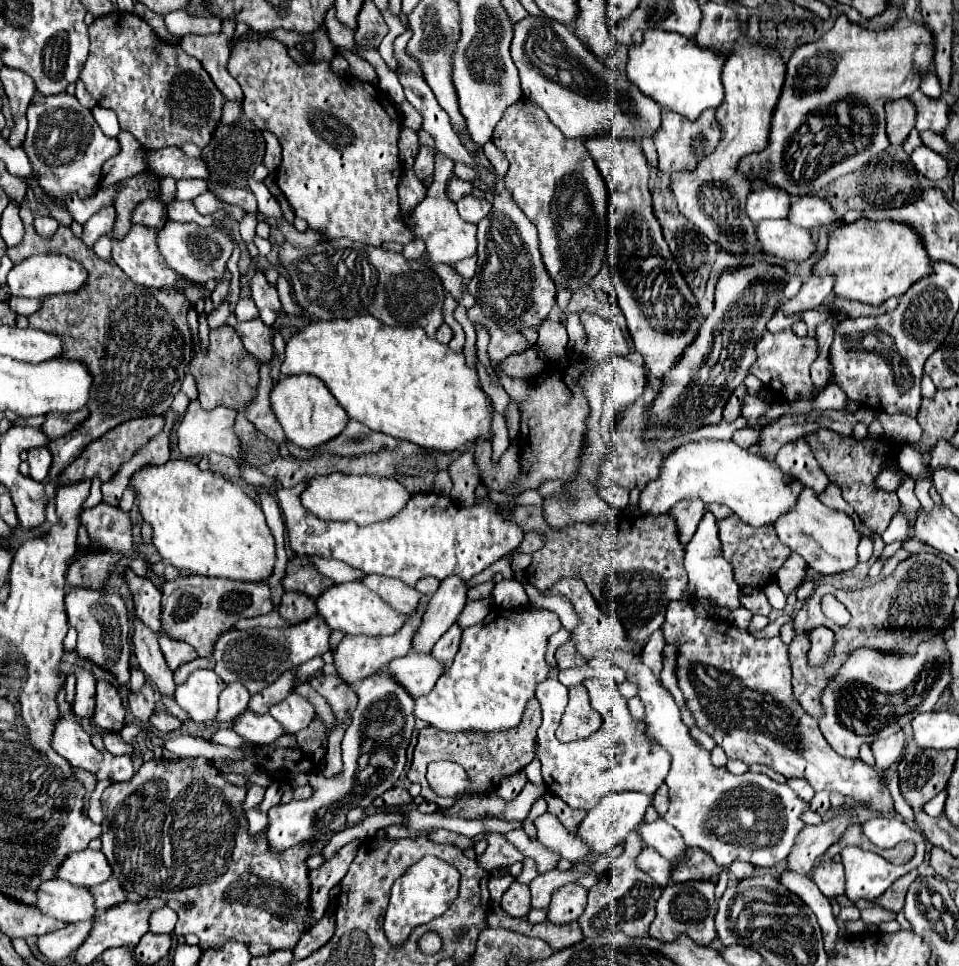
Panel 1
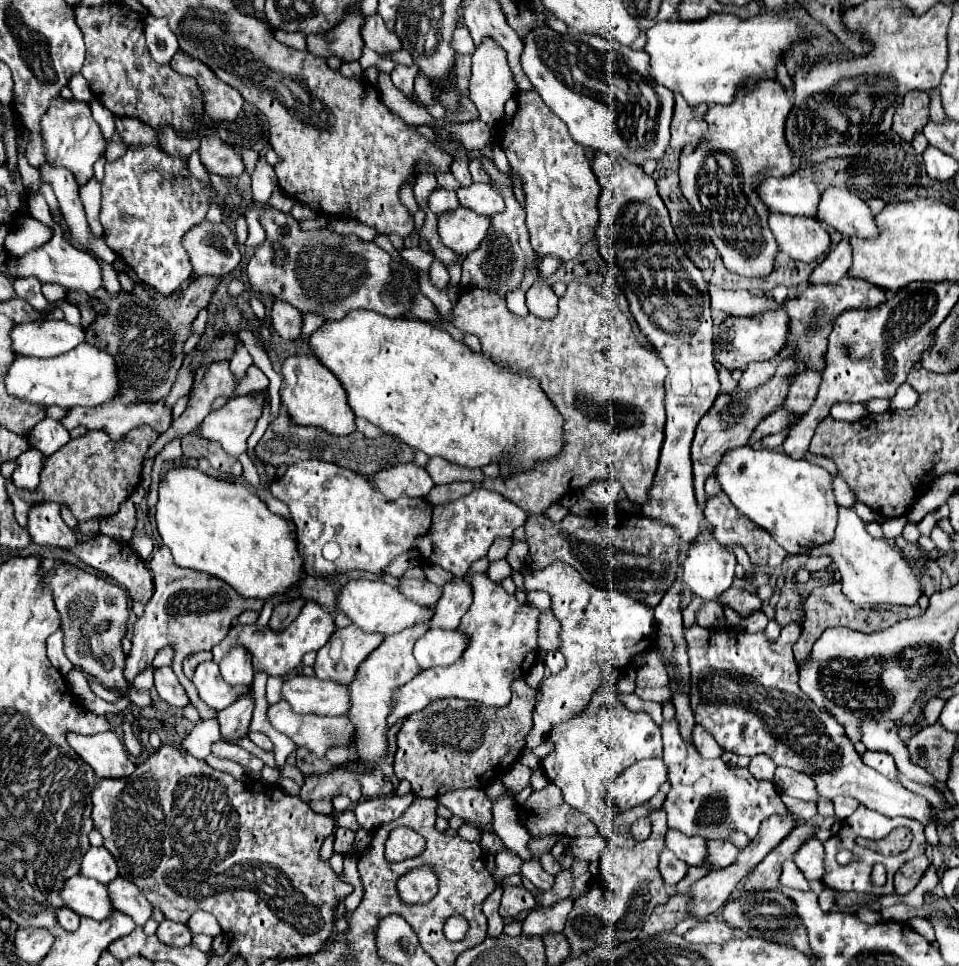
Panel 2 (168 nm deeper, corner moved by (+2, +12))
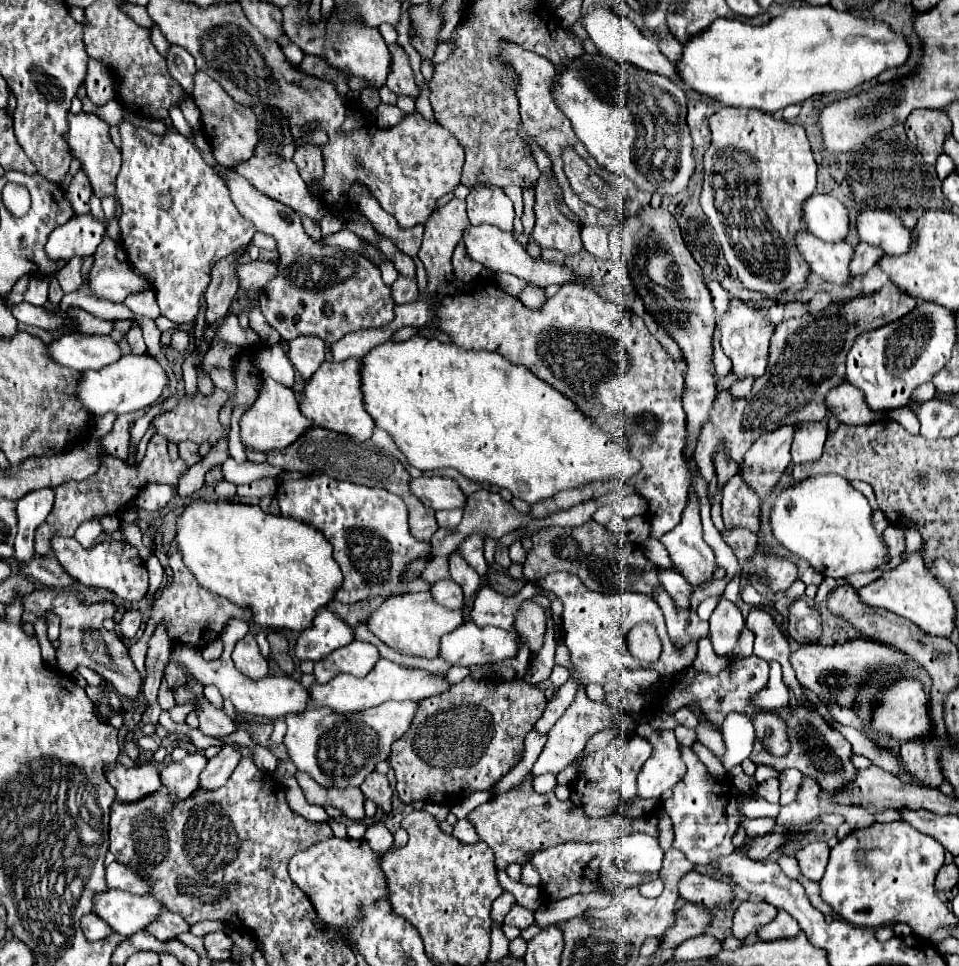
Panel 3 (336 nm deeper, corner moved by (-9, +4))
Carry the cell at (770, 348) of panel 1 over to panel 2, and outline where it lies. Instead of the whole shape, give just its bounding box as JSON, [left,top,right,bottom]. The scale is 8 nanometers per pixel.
[713,309,789,369]

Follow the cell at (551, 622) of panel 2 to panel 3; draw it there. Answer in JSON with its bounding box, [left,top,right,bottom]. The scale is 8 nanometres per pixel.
[516,601,546,653]

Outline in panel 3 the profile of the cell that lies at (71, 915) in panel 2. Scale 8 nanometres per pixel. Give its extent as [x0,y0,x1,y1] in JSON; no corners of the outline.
[80,913,112,941]

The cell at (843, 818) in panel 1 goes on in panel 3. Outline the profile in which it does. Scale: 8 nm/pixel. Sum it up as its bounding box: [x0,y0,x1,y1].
[734,901,778,941]

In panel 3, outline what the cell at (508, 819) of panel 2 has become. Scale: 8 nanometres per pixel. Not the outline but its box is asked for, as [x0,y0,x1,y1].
[522,863,540,885]

